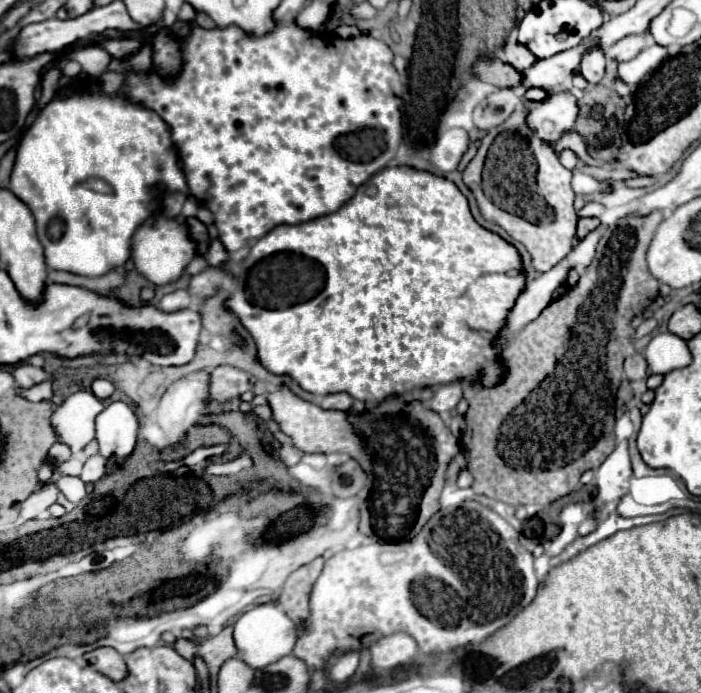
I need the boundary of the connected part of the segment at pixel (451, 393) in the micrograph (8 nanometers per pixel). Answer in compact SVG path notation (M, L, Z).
M452 380L448 384L438 384L432 388L434 396L430 408L434 412L452 412L462 398L462 380Z

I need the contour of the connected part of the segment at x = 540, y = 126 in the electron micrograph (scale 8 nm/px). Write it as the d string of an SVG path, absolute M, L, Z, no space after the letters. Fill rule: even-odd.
M550 94L544 102L538 102L528 114L528 126L540 140L556 142L564 132L572 130L578 114L578 106L572 96Z

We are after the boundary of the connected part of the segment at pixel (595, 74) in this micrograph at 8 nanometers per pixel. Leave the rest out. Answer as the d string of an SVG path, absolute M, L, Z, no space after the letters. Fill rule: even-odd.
M590 48L580 60L580 74L588 82L600 82L604 76L604 52L602 48Z

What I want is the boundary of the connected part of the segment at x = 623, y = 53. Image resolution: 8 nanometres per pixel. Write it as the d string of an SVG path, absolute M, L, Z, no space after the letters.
M634 34L634 36L626 36L622 38L620 42L616 42L610 50L608 50L608 56L612 56L614 60L618 62L624 62L624 60L630 60L634 58L638 52L642 52L642 48L646 48L648 42L644 38L644 34Z

